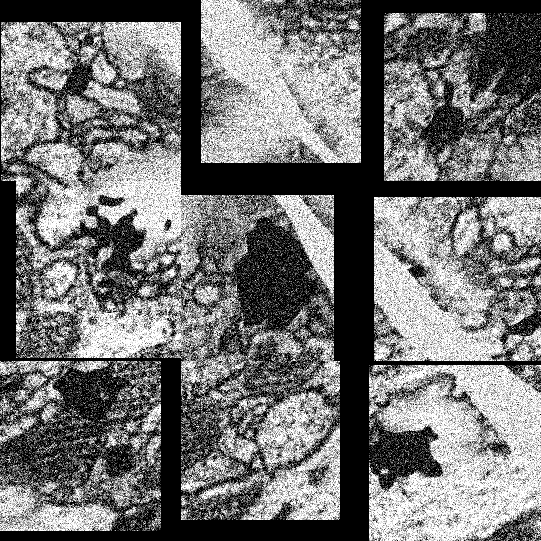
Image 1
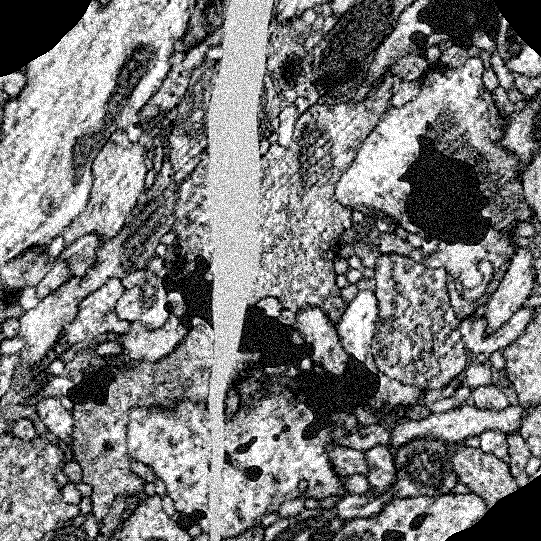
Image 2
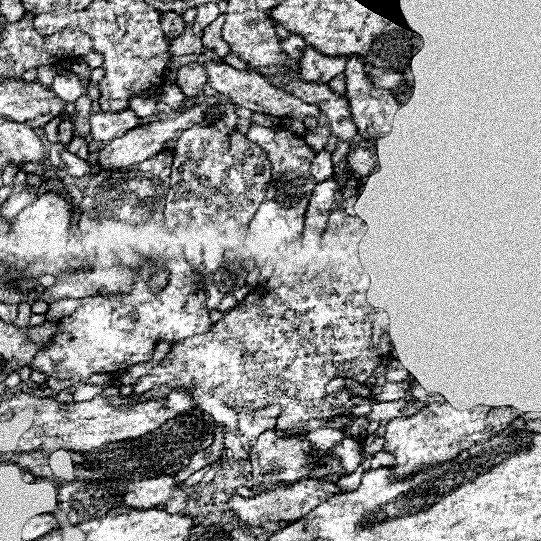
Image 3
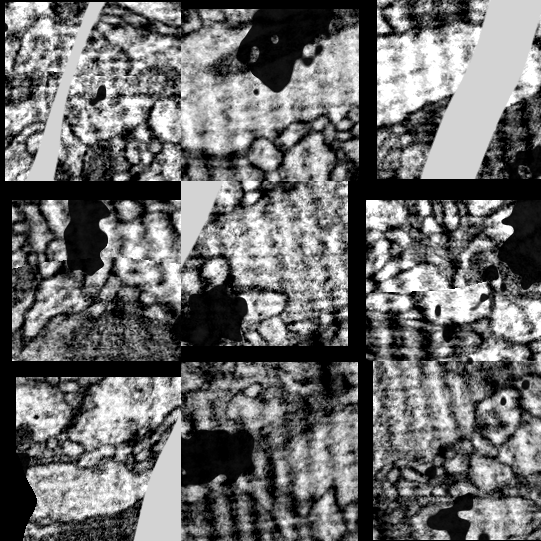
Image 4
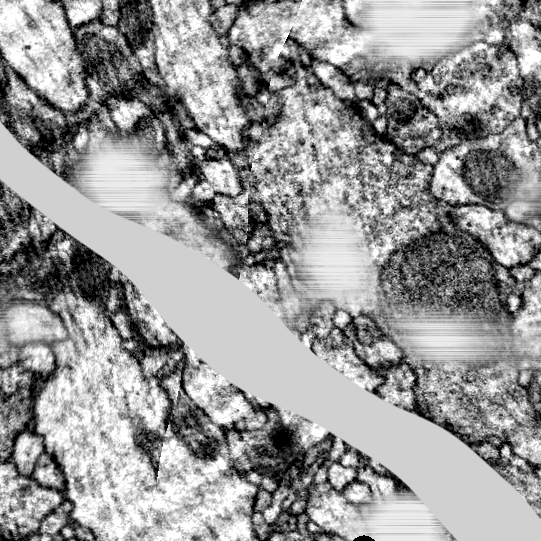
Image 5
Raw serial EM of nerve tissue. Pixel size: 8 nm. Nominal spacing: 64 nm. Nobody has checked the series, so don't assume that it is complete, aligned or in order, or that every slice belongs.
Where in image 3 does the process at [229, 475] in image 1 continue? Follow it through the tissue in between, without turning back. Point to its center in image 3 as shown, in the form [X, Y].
[290, 504]

